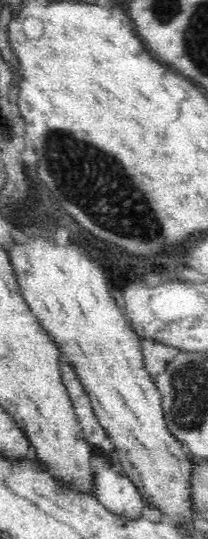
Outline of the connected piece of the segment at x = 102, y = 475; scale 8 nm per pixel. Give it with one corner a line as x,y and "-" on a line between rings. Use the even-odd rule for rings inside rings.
98,469
94,473
94,482
96,482
94,496
101,505
116,515
128,519
140,519
145,502
138,487
130,478
113,470

